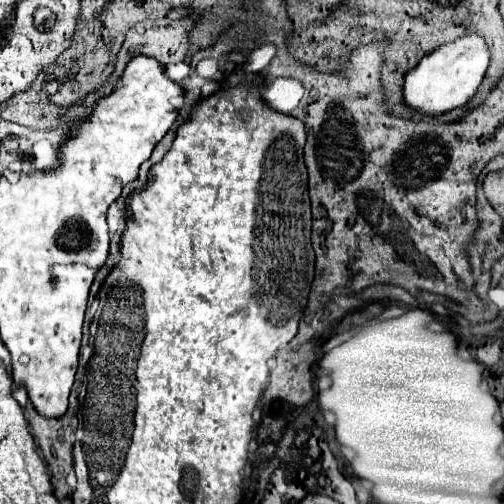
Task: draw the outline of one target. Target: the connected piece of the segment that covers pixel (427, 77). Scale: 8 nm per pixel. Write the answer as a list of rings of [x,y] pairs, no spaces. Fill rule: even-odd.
[[[469,34],[457,38],[455,42],[439,46],[435,52],[425,56],[413,70],[405,74],[403,84],[405,104],[429,116],[443,114],[457,106],[463,106],[479,88],[487,66],[489,66],[489,52],[483,38],[479,38],[477,34]]]

